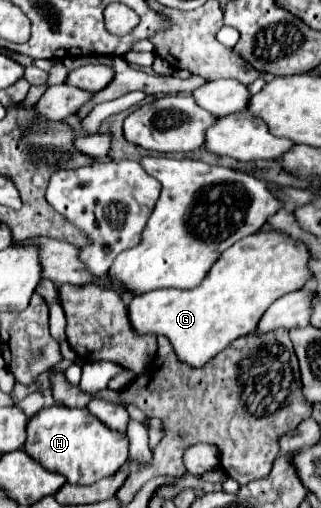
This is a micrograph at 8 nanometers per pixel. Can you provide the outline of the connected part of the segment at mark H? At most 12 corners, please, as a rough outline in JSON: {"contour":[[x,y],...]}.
{"contour":[[42,409],[24,449],[68,483],[128,461],[126,433],[88,409]]}

